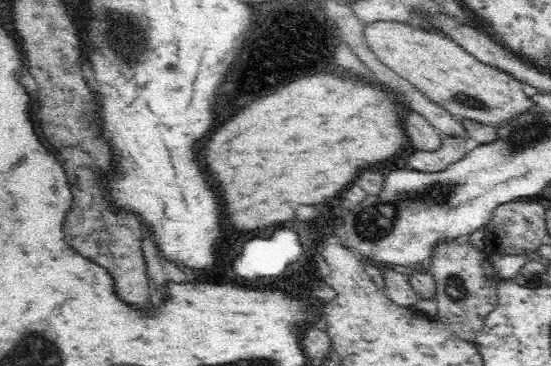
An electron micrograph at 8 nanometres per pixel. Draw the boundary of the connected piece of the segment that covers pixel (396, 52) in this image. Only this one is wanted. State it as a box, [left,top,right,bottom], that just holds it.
[362,21,532,126]

